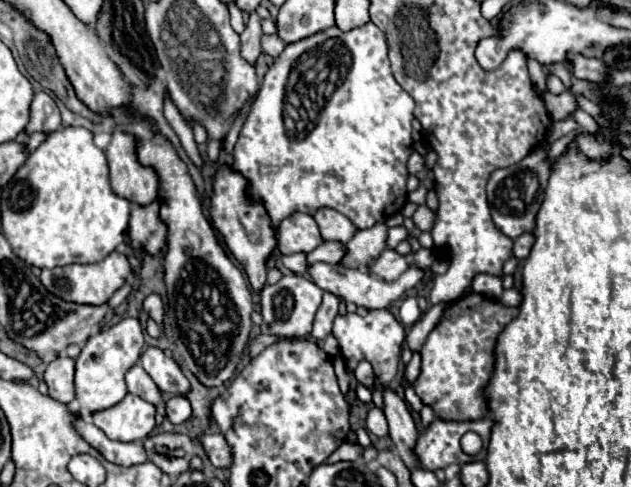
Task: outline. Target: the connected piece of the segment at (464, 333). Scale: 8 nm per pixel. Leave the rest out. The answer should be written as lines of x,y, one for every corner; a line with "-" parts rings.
466,293
462,299
448,303
448,309
444,309
444,315
420,351
420,375
412,383
416,395
424,405
432,407
438,419
476,421
490,415
484,389
494,373
496,339
516,315
518,307
506,307
498,299
480,293

